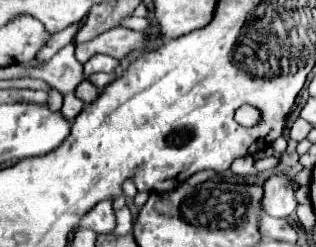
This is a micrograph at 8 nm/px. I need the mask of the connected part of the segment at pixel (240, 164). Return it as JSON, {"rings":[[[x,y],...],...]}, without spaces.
{"rings":[[[240,156],[232,162],[232,172],[238,176],[254,176],[256,168],[254,168],[254,158],[252,156]]]}

